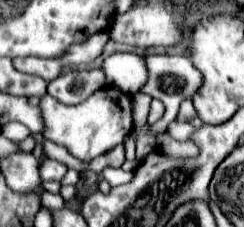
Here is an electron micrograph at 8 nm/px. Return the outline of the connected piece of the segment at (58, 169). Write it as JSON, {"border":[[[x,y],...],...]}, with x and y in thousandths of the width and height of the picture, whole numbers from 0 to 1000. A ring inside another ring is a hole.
{"border":[[[180,696],[172,731],[164,731],[164,775],[172,775],[172,793],[230,793],[230,802],[246,802],[262,784],[270,749],[279,740],[262,722],[246,722],[238,705]]]}

